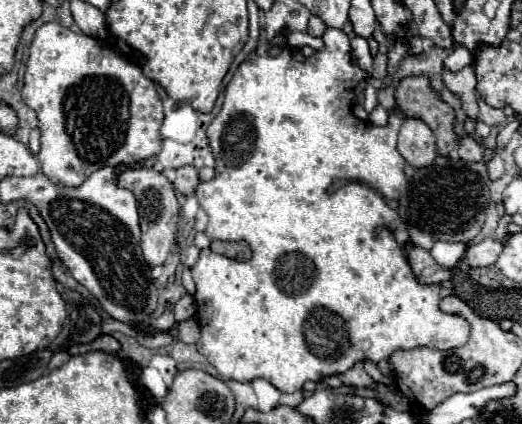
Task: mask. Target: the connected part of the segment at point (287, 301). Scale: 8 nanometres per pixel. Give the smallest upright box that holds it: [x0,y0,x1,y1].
[191,28,469,392]

